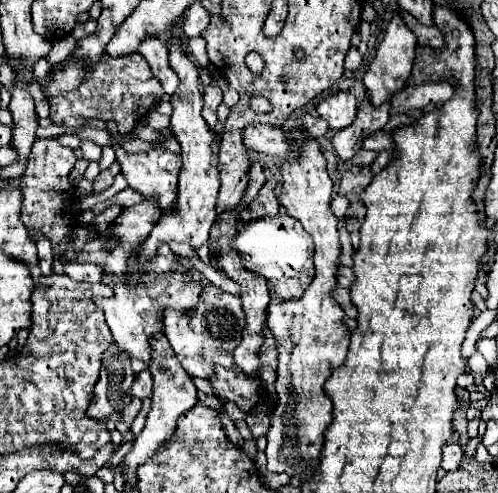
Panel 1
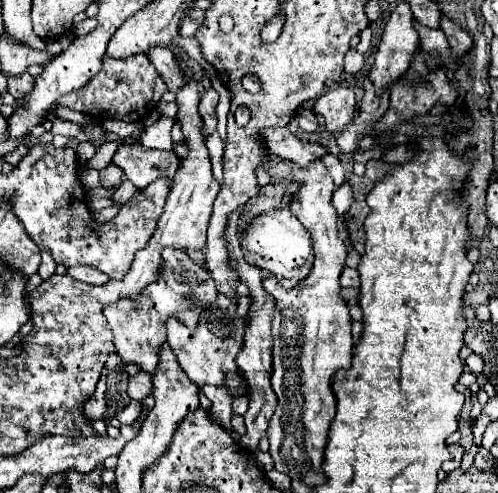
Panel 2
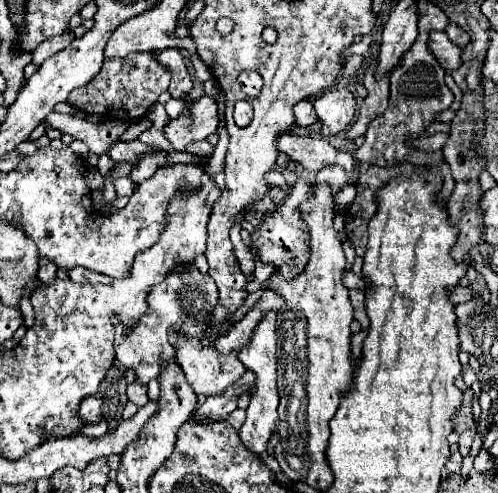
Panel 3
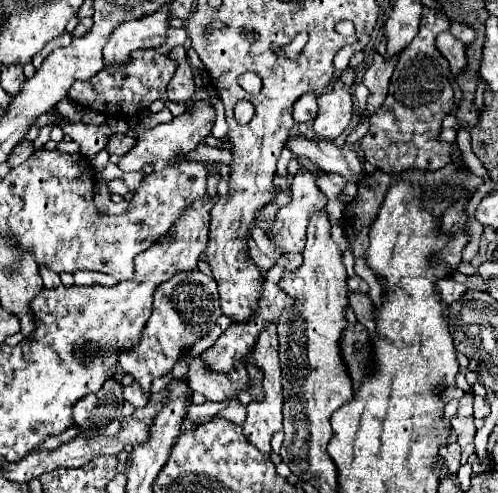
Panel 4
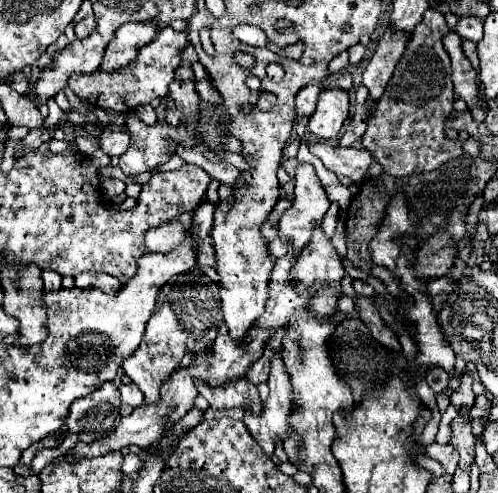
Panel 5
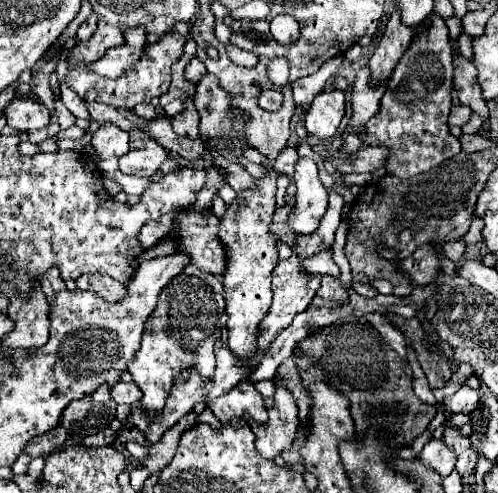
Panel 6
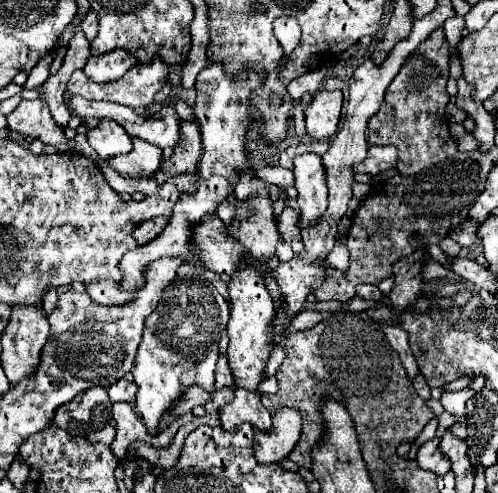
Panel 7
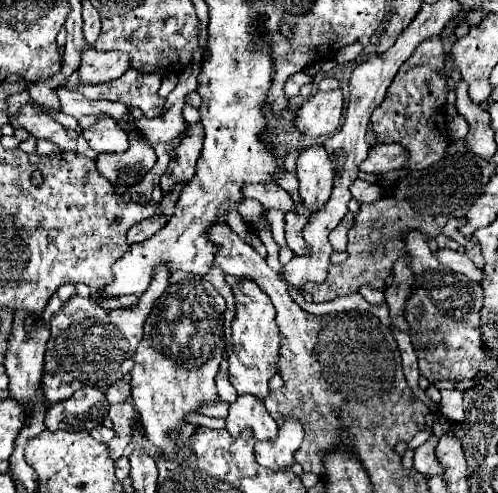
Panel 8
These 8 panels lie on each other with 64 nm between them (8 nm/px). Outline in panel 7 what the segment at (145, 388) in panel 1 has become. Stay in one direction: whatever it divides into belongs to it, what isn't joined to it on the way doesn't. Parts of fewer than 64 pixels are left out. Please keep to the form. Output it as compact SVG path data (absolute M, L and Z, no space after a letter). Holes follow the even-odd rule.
M120 380L120 382L110 386L108 396L110 396L112 402L134 402L134 398L136 398L136 384Z

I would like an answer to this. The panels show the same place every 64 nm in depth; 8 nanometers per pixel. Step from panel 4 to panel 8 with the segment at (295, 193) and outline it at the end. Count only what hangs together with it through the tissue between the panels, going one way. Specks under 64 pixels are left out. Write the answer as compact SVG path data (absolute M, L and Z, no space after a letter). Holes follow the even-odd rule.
M312 144L298 154L296 174L300 182L300 196L308 210L316 212L330 198L332 184L336 182L336 176L340 176L344 162L344 152L328 154L324 144Z

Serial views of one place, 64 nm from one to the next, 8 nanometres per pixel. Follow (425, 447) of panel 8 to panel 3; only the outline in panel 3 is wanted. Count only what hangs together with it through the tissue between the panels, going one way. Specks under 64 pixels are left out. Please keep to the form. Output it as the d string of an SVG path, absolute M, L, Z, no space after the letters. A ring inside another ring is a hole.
M457 443L450 445L450 457L446 463L446 468L449 472L456 472L460 470L463 457L460 454L459 446Z

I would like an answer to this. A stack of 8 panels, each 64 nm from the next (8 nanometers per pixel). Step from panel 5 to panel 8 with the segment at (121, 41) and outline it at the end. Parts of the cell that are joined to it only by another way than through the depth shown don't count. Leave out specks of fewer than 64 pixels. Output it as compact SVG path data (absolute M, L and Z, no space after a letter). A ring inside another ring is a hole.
M86 48L78 74L84 84L104 84L120 78L128 68L128 56L124 52L98 52Z

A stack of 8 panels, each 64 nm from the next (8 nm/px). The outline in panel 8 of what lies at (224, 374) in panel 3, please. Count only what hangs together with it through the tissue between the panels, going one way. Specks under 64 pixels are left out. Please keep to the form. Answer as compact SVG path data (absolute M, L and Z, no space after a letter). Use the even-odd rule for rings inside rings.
M248 394L238 396L236 402L230 404L230 414L226 418L226 430L232 438L240 436L244 428L250 428L256 440L276 440L278 436L278 424L266 412L264 402Z

